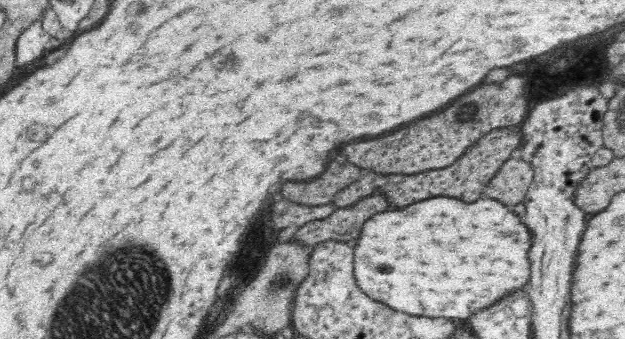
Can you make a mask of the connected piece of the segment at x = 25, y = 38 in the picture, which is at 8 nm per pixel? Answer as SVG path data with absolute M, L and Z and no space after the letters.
M41 19L35 20L16 42L16 62L19 66L28 64L32 60L44 56L46 42L51 36L44 30Z

